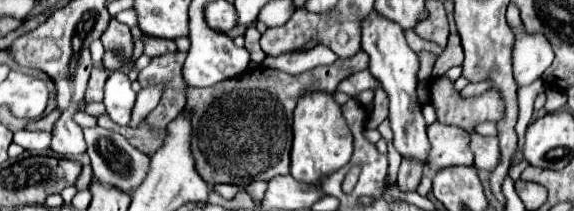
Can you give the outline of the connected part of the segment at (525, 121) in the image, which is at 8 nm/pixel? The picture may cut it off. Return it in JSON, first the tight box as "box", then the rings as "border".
{"box":[513,79,545,163],"border":[[[537,79],[535,83],[531,83],[529,87],[521,87],[519,89],[519,121],[517,121],[517,133],[519,133],[519,149],[517,149],[517,157],[513,161],[519,163],[521,161],[521,145],[523,145],[523,133],[531,121],[531,115],[533,115],[533,101],[535,97],[545,91],[545,83],[541,79]]]}

